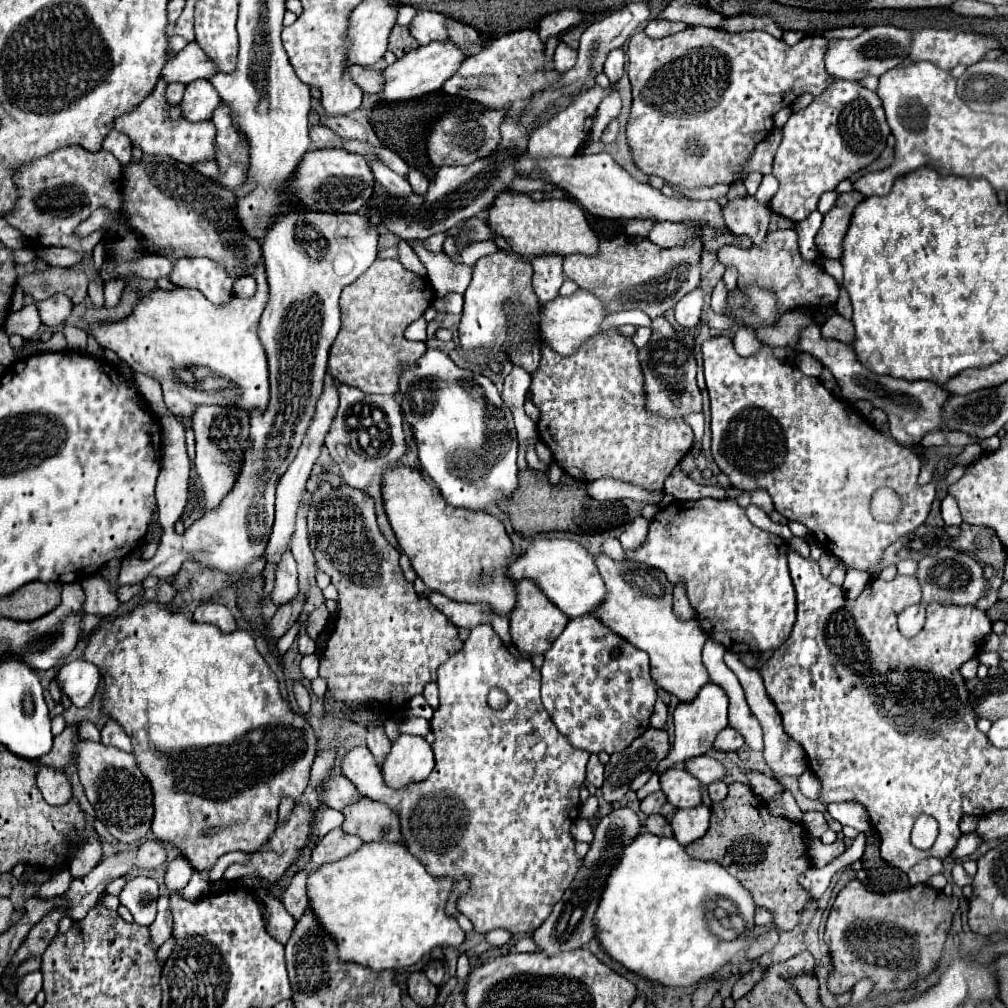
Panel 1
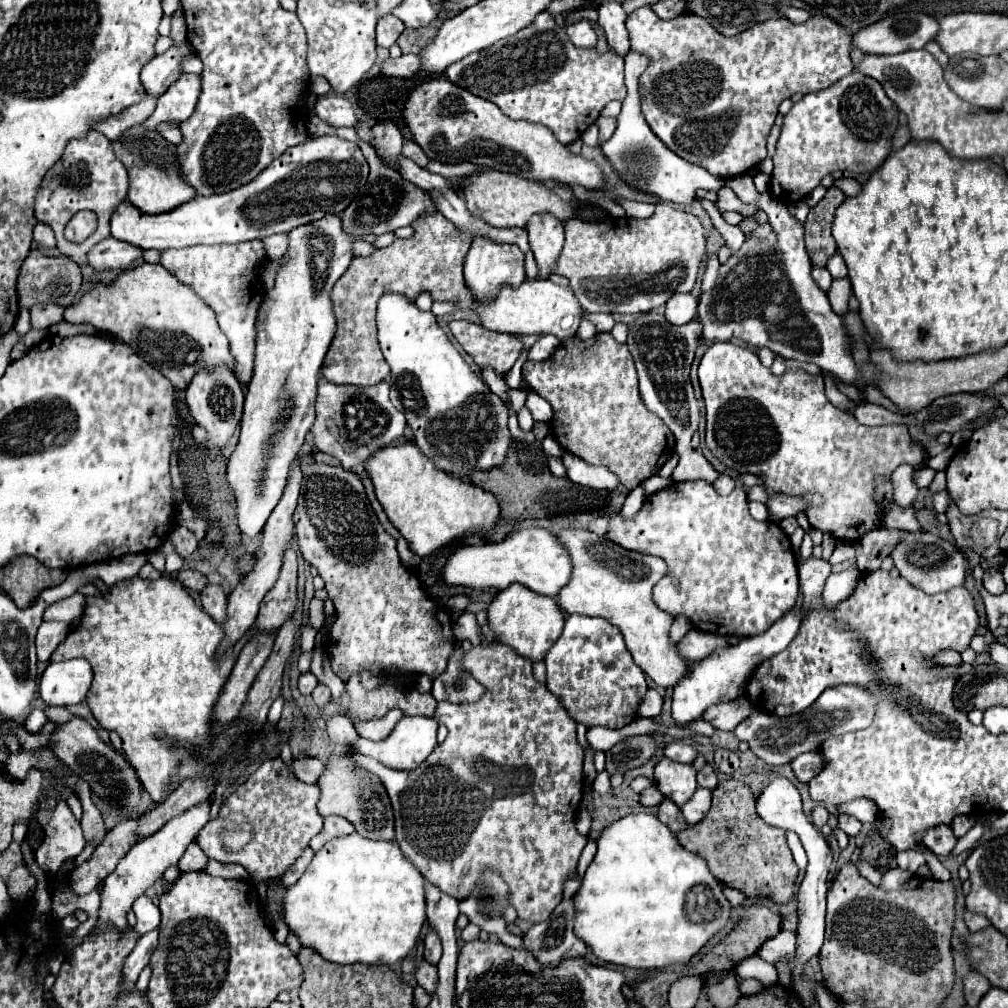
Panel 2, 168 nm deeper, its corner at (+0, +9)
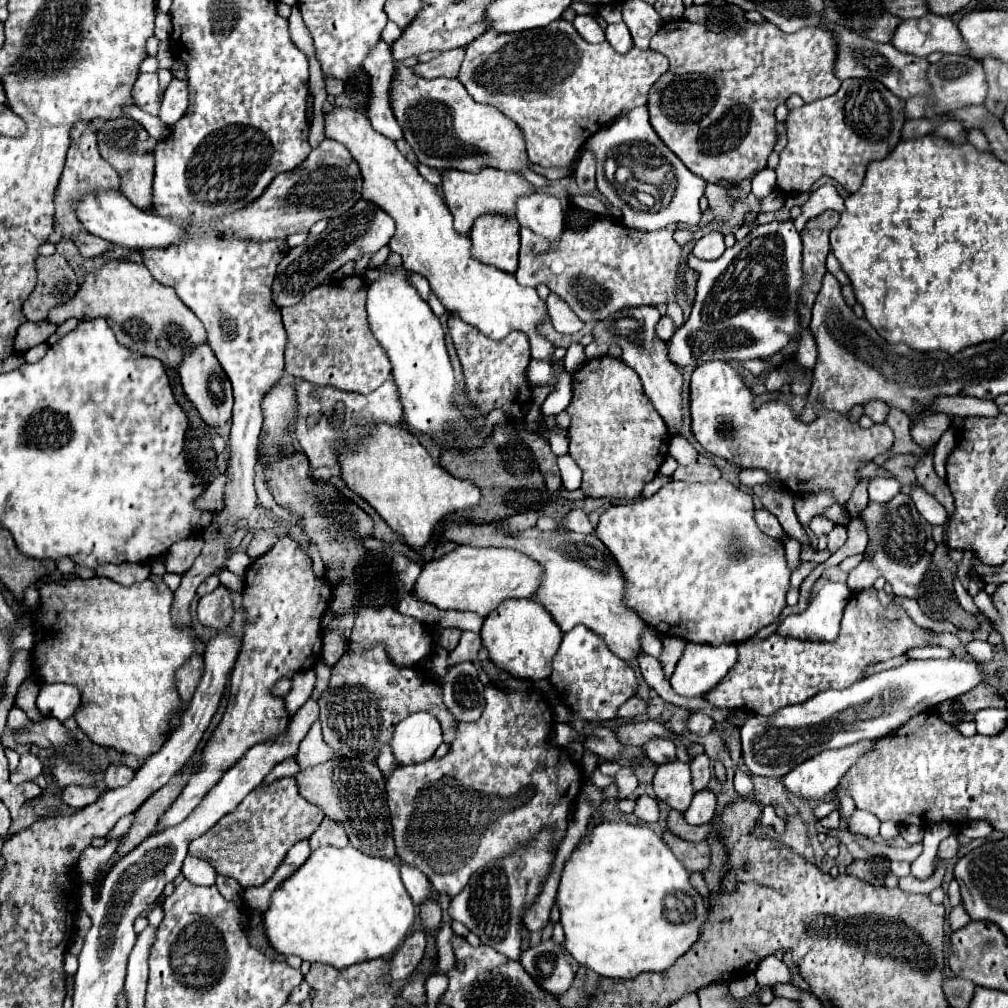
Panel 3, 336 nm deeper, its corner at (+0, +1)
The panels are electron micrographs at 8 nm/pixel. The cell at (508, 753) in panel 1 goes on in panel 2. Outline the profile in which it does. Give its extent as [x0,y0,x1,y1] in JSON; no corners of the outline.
[354,644,586,924]

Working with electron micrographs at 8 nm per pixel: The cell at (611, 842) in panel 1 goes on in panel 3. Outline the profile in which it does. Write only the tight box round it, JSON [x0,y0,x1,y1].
[520,938,574,996]

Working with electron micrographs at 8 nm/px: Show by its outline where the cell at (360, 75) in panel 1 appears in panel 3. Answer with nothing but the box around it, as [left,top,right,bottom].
[412,48,464,78]

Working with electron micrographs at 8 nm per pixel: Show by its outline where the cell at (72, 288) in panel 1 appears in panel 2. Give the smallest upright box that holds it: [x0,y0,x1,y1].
[18,250,82,308]

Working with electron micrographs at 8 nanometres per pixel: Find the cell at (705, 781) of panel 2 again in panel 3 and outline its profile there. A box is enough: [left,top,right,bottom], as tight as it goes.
[690,754,712,790]

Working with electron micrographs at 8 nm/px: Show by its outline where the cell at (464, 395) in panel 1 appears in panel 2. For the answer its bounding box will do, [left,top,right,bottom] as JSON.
[376,292,510,478]

